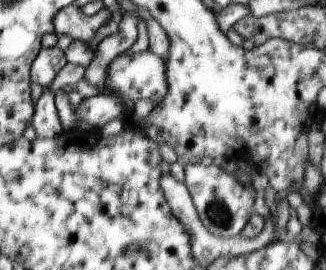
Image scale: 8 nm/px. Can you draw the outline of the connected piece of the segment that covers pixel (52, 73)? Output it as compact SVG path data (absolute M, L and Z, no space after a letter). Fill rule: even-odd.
M57 46L42 48L31 65L31 83L49 87L66 62L65 52Z

